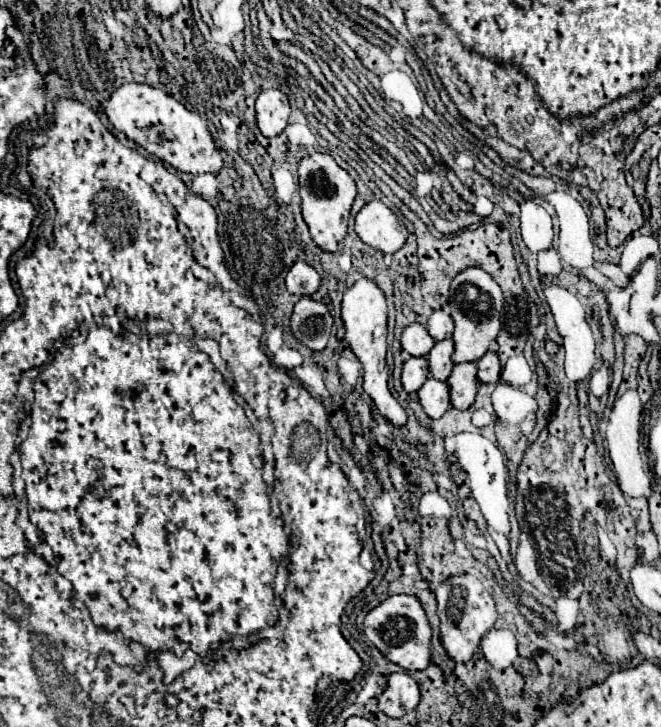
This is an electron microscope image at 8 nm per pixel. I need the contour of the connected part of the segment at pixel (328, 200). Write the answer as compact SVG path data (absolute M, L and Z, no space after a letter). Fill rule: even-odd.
M305 152L303 160L299 162L299 194L303 200L303 218L309 226L313 242L327 252L339 250L339 242L347 234L353 200L357 196L355 180L331 158L331 154Z

